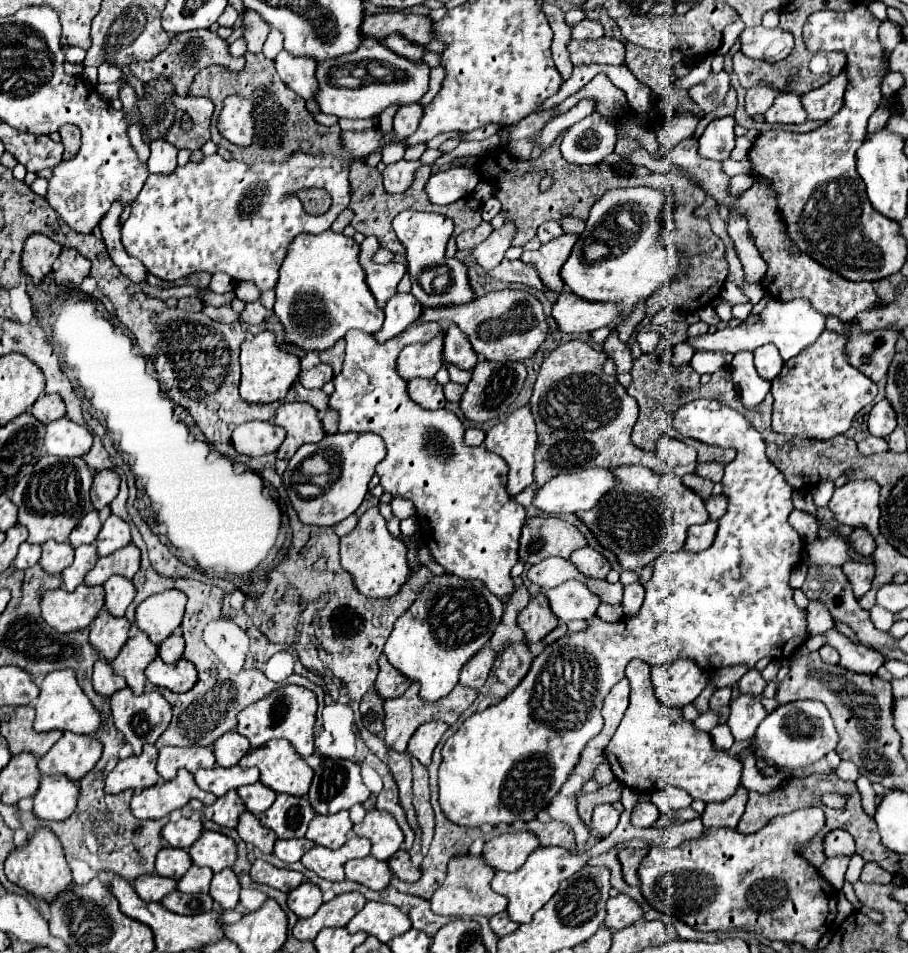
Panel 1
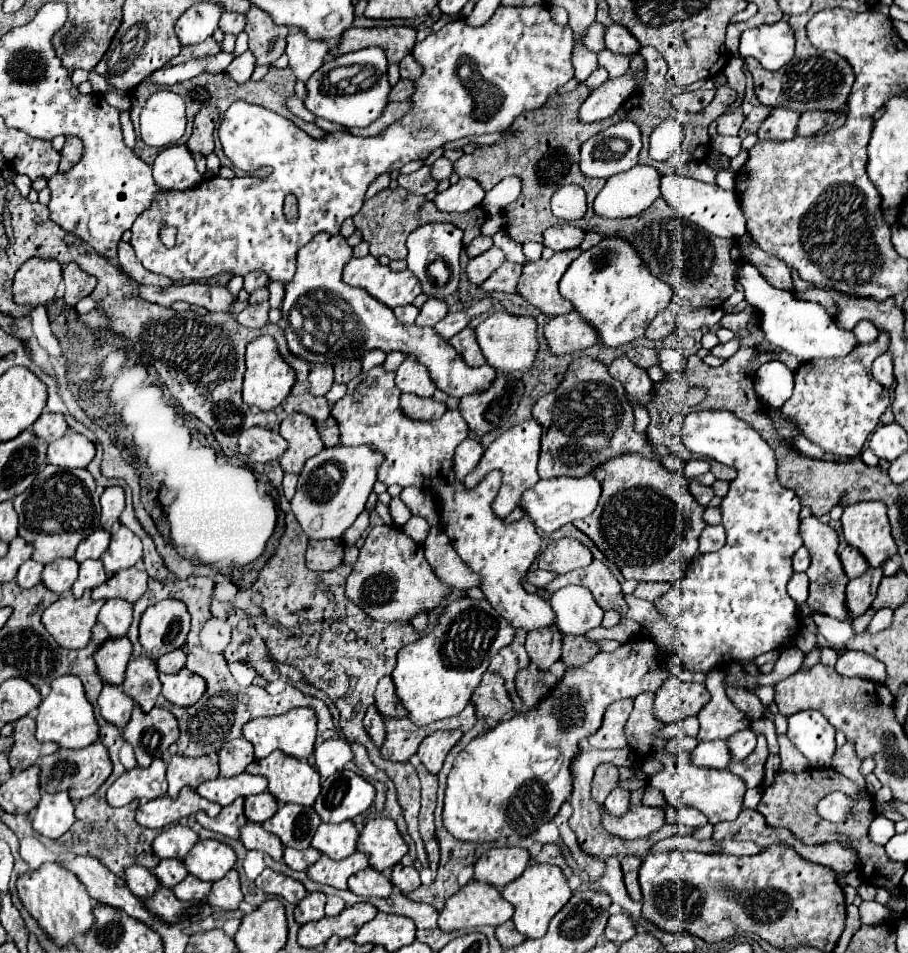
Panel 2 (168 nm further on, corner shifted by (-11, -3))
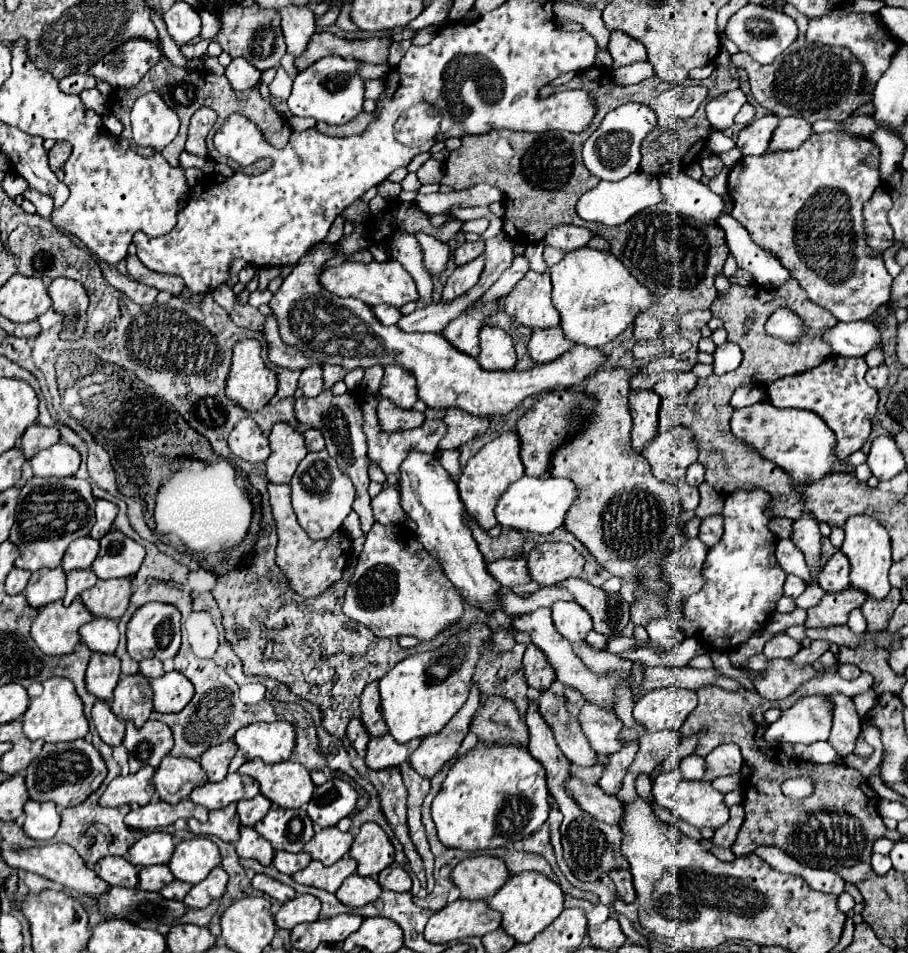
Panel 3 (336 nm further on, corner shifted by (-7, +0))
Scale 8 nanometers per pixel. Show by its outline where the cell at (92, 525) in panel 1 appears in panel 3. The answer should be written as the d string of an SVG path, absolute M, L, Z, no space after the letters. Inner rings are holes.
M83 536L83 538L77 538L69 544L63 560L61 560L61 568L65 572L73 572L73 570L85 570L91 566L91 562L95 560L97 556L97 548L99 548L99 542L97 540L91 540L89 536Z

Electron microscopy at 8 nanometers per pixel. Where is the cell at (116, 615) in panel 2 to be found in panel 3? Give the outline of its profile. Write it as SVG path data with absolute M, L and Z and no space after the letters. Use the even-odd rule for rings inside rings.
M95 618L89 624L85 624L81 630L81 642L91 650L91 652L101 652L101 654L115 654L115 648L119 644L119 630L115 620L101 620Z

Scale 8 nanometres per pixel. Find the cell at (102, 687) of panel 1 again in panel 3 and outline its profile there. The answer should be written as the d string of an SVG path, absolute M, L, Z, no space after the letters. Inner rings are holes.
M97 700L93 706L93 724L101 736L101 740L109 746L119 746L125 736L125 724L111 712L109 702Z

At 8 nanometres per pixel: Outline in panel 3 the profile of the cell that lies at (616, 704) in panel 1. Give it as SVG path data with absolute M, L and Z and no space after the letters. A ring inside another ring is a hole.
M583 704L577 720L597 754L613 754L621 748L617 736L623 728L623 722L615 714L605 712L593 704Z

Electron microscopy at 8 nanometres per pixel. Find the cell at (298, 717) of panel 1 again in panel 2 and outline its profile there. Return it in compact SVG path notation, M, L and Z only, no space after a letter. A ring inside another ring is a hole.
M299 707L293 711L287 711L285 715L275 715L275 717L261 717L261 719L251 719L243 727L243 737L253 743L255 747L255 757L267 757L275 749L285 751L287 755L293 755L297 759L309 759L313 753L315 737L317 737L317 715L311 707Z

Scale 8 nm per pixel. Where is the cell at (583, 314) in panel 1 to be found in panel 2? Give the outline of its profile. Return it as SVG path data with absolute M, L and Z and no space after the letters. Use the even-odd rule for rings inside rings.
M577 311L553 317L545 327L545 337L555 355L575 353L599 341L597 331L593 331L593 327L589 327L589 323L585 323Z

